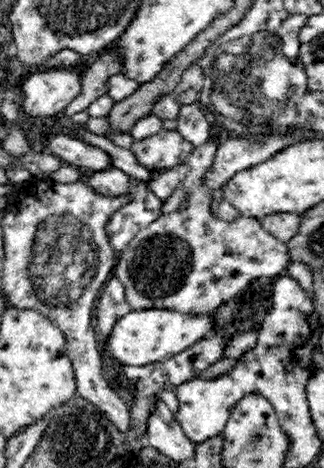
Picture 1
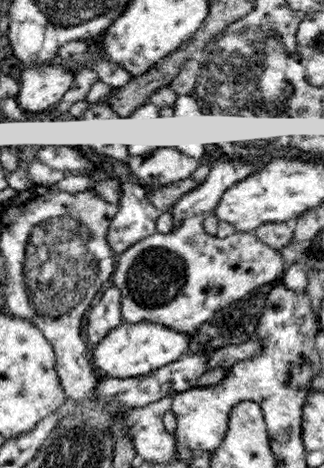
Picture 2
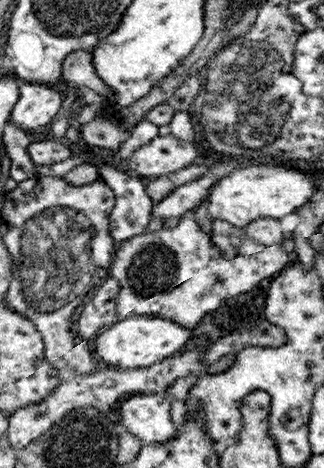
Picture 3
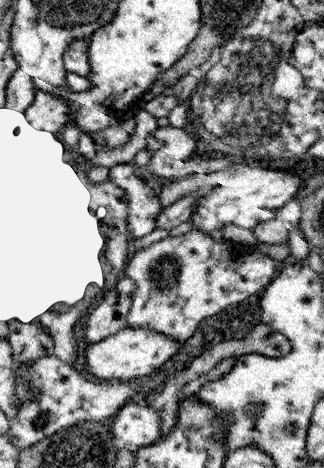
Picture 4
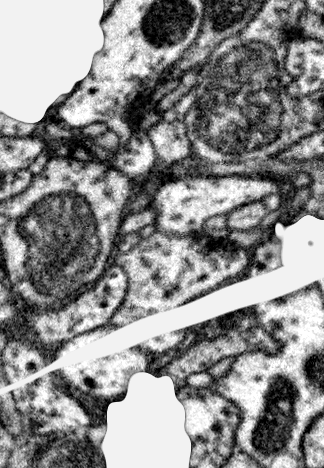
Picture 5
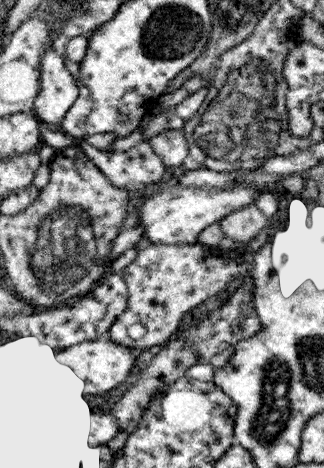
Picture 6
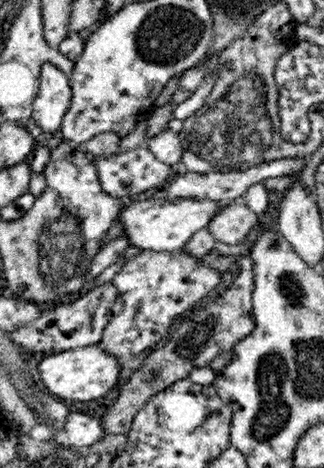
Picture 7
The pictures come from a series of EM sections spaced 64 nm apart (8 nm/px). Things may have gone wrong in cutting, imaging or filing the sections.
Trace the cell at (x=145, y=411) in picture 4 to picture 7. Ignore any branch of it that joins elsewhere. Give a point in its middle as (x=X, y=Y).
(x=83, y=431)

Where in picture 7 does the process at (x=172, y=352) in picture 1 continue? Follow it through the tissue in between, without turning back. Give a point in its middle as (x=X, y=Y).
(x=77, y=376)

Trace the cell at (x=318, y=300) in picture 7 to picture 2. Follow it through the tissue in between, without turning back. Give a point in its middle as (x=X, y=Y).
(x=278, y=382)

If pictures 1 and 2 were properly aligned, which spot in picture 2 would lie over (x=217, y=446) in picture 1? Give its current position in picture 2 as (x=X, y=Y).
(x=208, y=456)

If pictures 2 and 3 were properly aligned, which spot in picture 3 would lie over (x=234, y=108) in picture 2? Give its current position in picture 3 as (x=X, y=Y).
(x=233, y=123)

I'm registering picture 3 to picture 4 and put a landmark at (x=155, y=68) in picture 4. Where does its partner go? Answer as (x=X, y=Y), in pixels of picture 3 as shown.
(x=155, y=76)

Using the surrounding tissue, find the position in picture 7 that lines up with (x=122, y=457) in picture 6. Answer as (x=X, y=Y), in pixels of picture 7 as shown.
(x=118, y=459)

